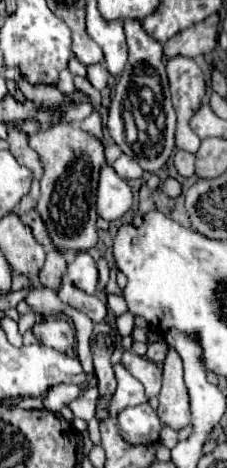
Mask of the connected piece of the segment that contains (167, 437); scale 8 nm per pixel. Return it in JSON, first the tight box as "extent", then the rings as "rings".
{"extent":[159,425,177,449],"rings":[[[163,425],[163,429],[161,429],[161,437],[159,437],[159,441],[165,445],[165,447],[169,447],[169,449],[173,449],[175,445],[177,445],[177,431],[175,429],[171,429],[171,427],[167,427],[167,425]]]}

